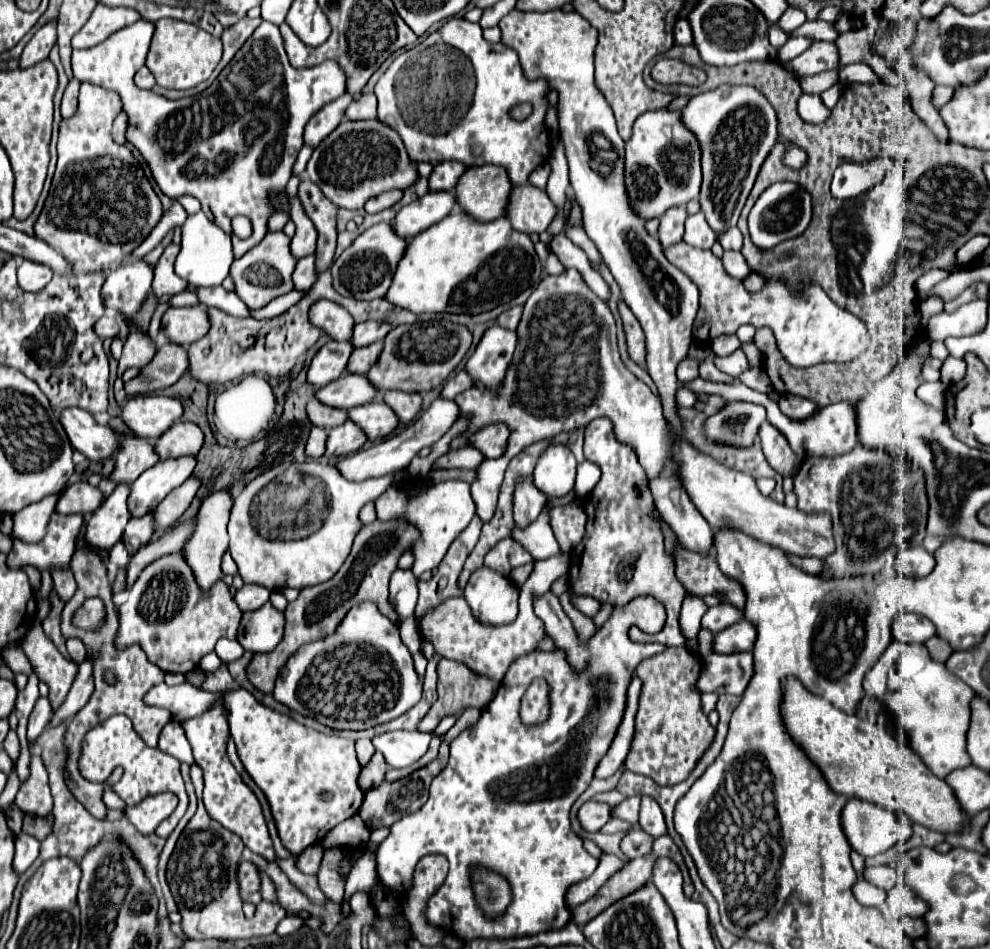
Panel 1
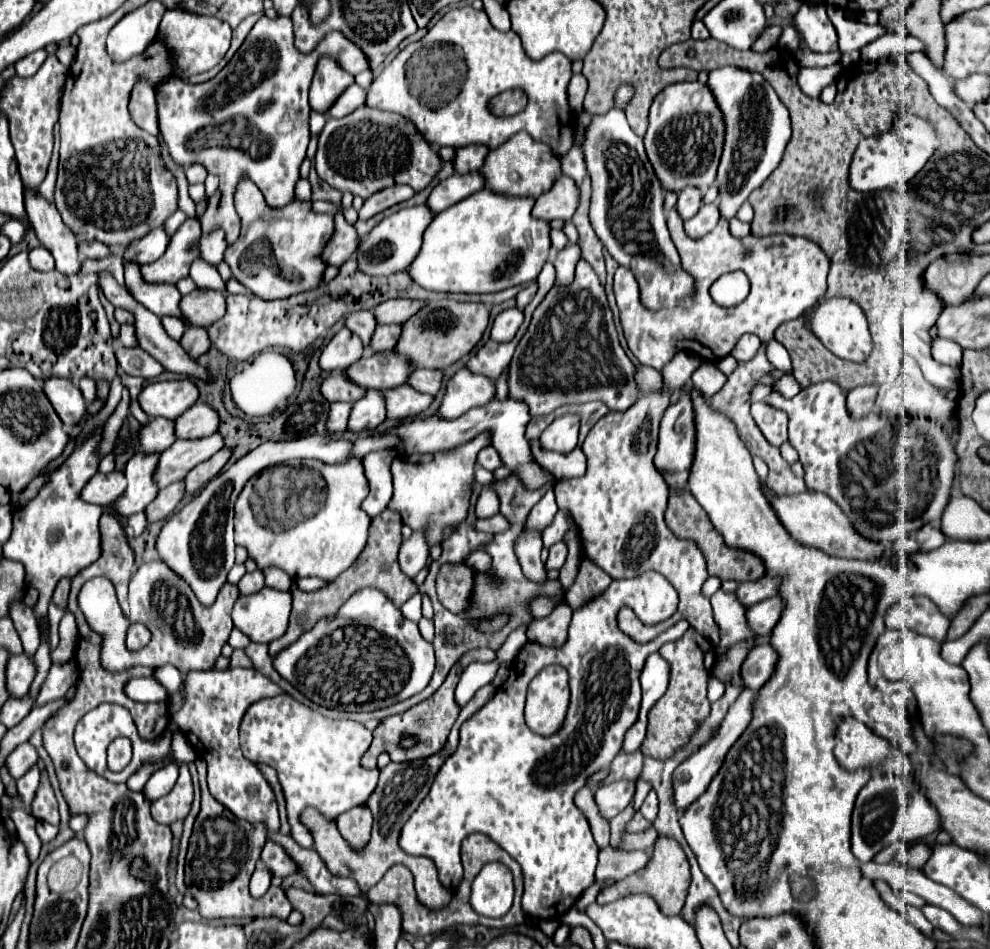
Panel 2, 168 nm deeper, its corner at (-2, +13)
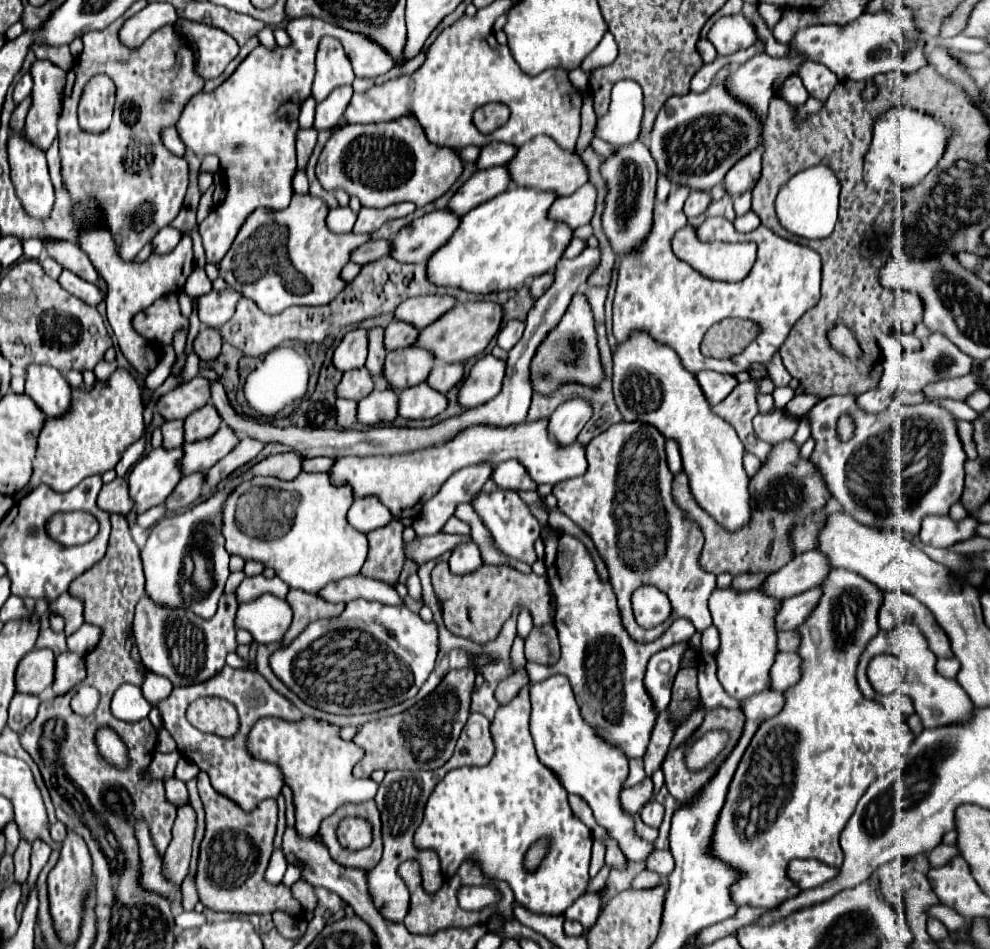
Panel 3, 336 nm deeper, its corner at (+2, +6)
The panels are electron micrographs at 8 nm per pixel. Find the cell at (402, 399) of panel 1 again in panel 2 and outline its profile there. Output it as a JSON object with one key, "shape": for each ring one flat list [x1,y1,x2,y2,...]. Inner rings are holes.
{"shape":[[414,369,408,383,420,391,420,393,432,393,436,395,440,391,440,385,442,385,442,377,444,377,444,371,442,369]]}

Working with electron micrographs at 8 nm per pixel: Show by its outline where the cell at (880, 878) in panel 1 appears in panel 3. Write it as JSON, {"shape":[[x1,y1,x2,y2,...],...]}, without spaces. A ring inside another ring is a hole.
{"shape":[[940,844,936,846,932,852,928,852,928,862,930,862,930,868,938,868,938,866,944,866,952,856,958,854,958,848,956,846,946,846,946,844]]}

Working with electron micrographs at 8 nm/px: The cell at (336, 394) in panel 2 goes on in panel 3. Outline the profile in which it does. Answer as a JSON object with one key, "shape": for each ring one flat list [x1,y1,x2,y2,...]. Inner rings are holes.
{"shape":[[358,368,358,370,348,370,344,372,340,384,336,386,336,398,346,398,346,400,362,400,364,396,368,396,374,388,372,376,366,368]]}

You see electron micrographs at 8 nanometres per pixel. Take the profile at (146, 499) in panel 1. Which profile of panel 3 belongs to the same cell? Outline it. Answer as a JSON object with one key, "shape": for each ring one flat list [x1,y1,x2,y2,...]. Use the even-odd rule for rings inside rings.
{"shape":[[222,424,222,428,206,438,206,440,198,440,198,442,184,442,182,444,182,458,178,460,178,468,182,472,182,476,188,476,192,472,204,472,210,466,214,466,220,458,224,458,240,440,240,436,230,430,226,424]]}

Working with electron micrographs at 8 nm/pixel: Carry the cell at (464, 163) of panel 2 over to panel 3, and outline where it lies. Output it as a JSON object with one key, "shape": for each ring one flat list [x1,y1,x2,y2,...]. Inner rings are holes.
{"shape":[[500,142,486,144,480,150,480,156,476,160,476,166,478,166,478,170,492,168,492,166,502,166,508,160,512,160,514,154,516,154,516,148,512,144,500,144]]}

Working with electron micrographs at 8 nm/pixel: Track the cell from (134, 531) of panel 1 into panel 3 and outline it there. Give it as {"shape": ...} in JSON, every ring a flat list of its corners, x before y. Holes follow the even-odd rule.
{"shape":[[196,472,190,476,184,476,178,486,172,490,172,494,166,498,164,506,168,512,180,512,182,508,188,508,202,492,204,486,204,474]]}

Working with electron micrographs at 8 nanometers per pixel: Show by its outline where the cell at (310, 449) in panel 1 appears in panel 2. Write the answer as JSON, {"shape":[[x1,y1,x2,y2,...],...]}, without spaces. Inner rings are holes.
{"shape":[[332,403,332,409,330,409,330,415,328,415,326,427,330,431,334,431,334,433,346,431,350,409,352,409,352,405,348,405,348,403]]}

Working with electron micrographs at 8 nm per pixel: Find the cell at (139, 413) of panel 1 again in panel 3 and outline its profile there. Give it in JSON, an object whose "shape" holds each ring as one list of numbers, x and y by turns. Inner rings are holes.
{"shape":[[196,376,190,382,160,396,156,400,156,410,162,414,164,420,184,420,190,412,208,404,208,400,210,400,208,380]]}

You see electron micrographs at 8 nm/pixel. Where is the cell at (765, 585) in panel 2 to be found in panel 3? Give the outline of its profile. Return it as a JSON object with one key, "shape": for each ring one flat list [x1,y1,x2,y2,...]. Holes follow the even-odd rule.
{"shape":[[810,550,794,556,786,566,772,572,760,586,760,590,776,600,796,596,814,586,820,586,828,574,830,564,820,556,820,552],[814,582,814,584,812,584]]}

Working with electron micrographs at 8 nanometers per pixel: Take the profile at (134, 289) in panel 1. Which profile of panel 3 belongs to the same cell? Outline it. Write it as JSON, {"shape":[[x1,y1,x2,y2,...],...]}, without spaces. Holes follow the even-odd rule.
{"shape":[[170,226,162,228,152,240,152,254,172,252,176,248,176,244,180,242,180,236,182,236,182,232,178,232,176,228,170,228]]}

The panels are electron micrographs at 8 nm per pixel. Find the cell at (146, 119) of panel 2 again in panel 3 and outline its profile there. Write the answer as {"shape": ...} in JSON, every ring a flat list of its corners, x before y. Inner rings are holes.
{"shape":[[172,126,162,130,162,144,176,156,184,156,184,144,180,144,180,138,176,136,176,130]]}

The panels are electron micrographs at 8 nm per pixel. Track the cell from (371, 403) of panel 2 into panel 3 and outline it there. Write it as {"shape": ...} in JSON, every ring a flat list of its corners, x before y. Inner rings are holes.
{"shape":[[378,390,370,392,364,400,358,402,358,424,362,428,378,426,378,424,390,424,398,412,396,412,396,392]]}

